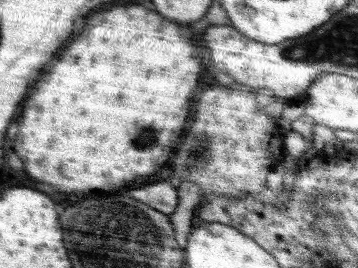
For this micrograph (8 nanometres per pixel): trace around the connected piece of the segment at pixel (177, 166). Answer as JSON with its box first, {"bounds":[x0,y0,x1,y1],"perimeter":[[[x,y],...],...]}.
{"bounds":[169,84,284,202],"perimeter":[[[243,84],[213,86],[197,100],[195,118],[185,130],[183,140],[173,158],[169,160],[172,178],[185,180],[199,187],[201,202],[214,194],[238,198],[242,194],[259,192],[266,186],[267,174],[278,162],[284,161],[283,134],[275,120],[269,118],[265,108],[257,106],[255,94]]]}

